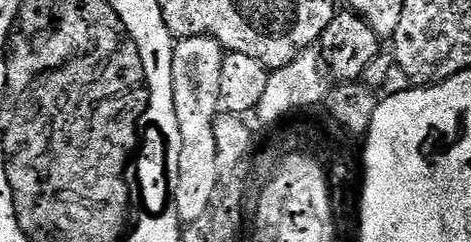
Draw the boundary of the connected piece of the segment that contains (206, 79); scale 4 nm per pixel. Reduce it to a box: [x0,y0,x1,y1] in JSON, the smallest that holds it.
[172,34,222,224]

